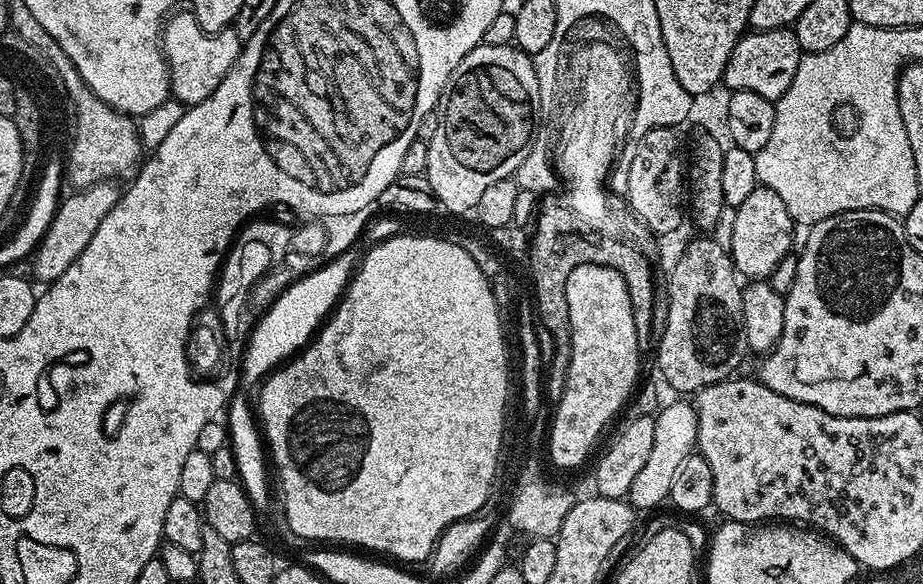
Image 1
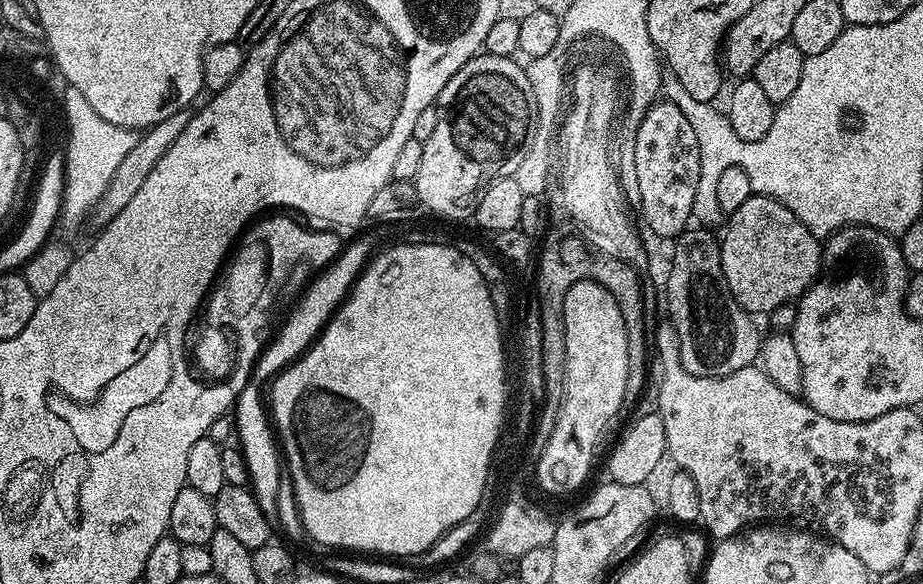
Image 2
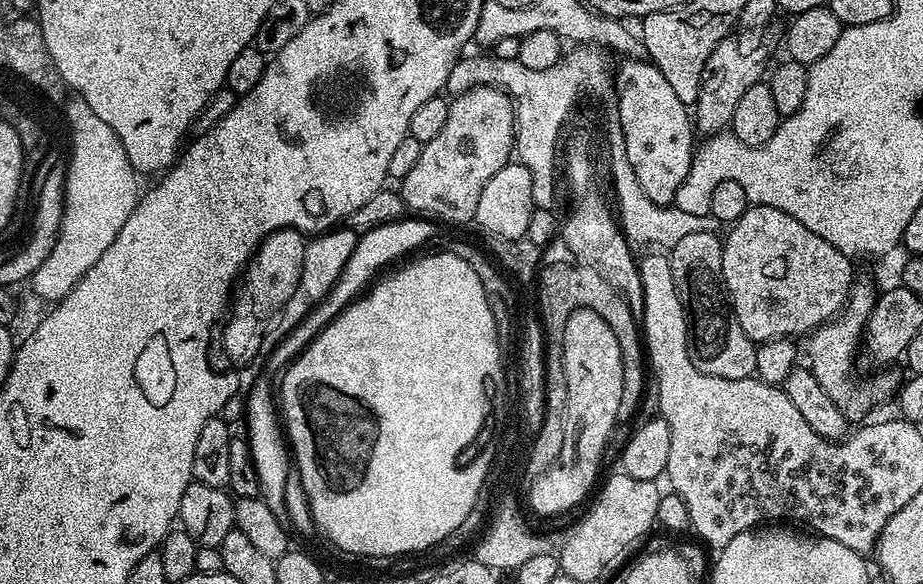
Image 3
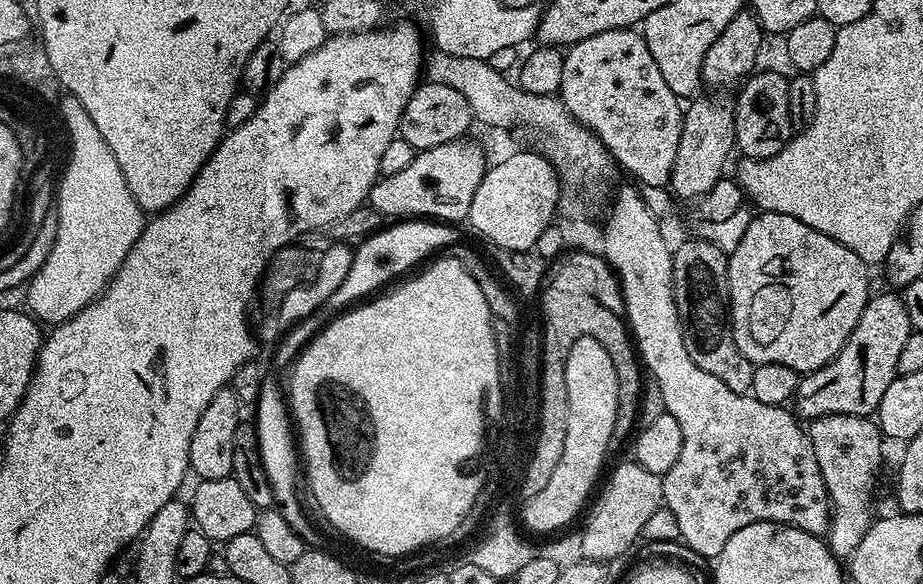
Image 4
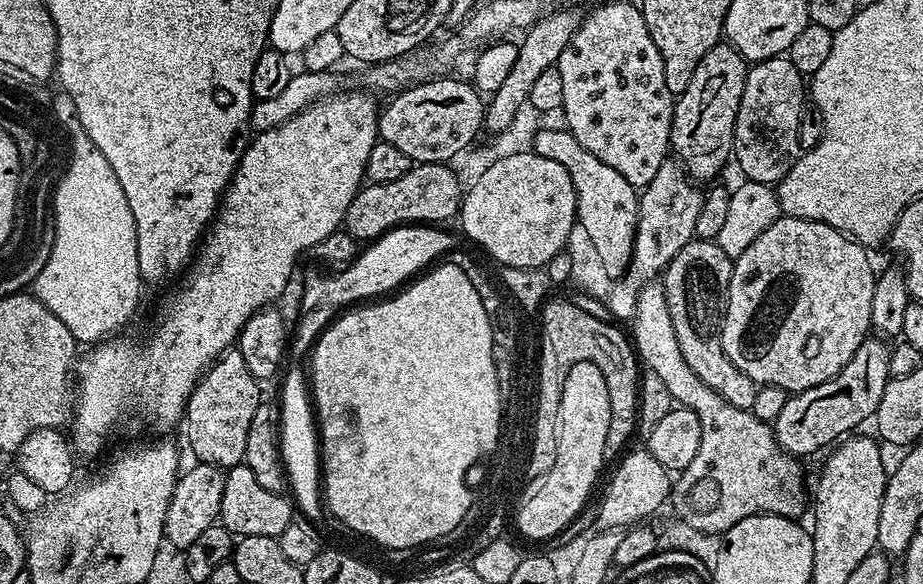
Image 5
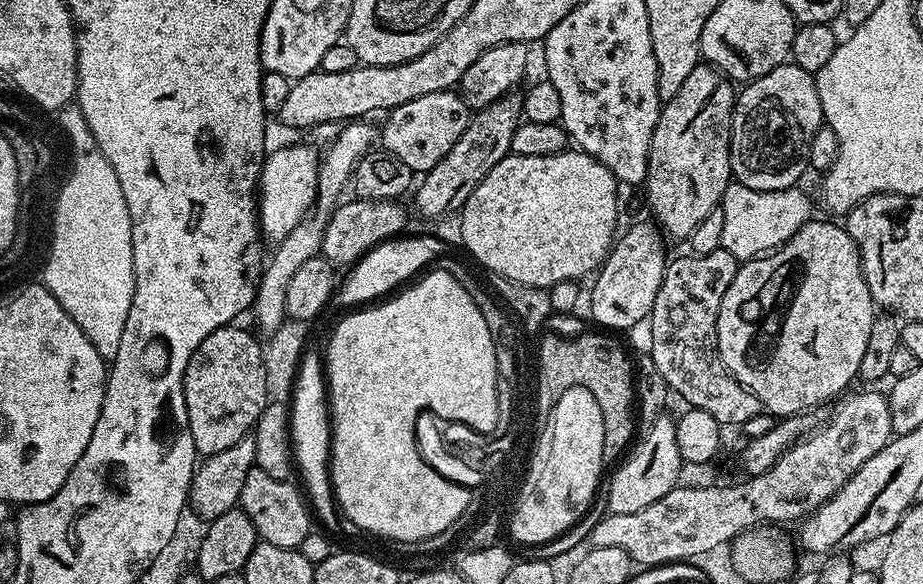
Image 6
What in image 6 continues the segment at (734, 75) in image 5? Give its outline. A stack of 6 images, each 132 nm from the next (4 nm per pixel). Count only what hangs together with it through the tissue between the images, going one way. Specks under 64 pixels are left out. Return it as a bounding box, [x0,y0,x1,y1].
[648,62,737,241]

